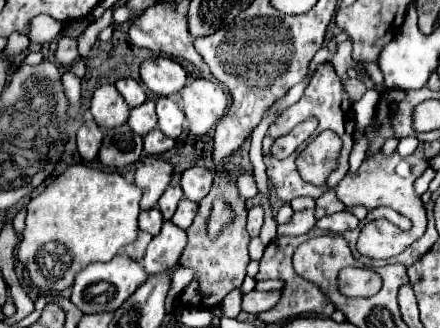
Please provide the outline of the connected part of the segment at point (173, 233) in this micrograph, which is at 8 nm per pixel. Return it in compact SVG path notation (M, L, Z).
M166 220L160 234L152 238L142 264L148 274L170 270L170 266L178 264L178 258L184 248L186 248L186 232L174 226L170 220Z

